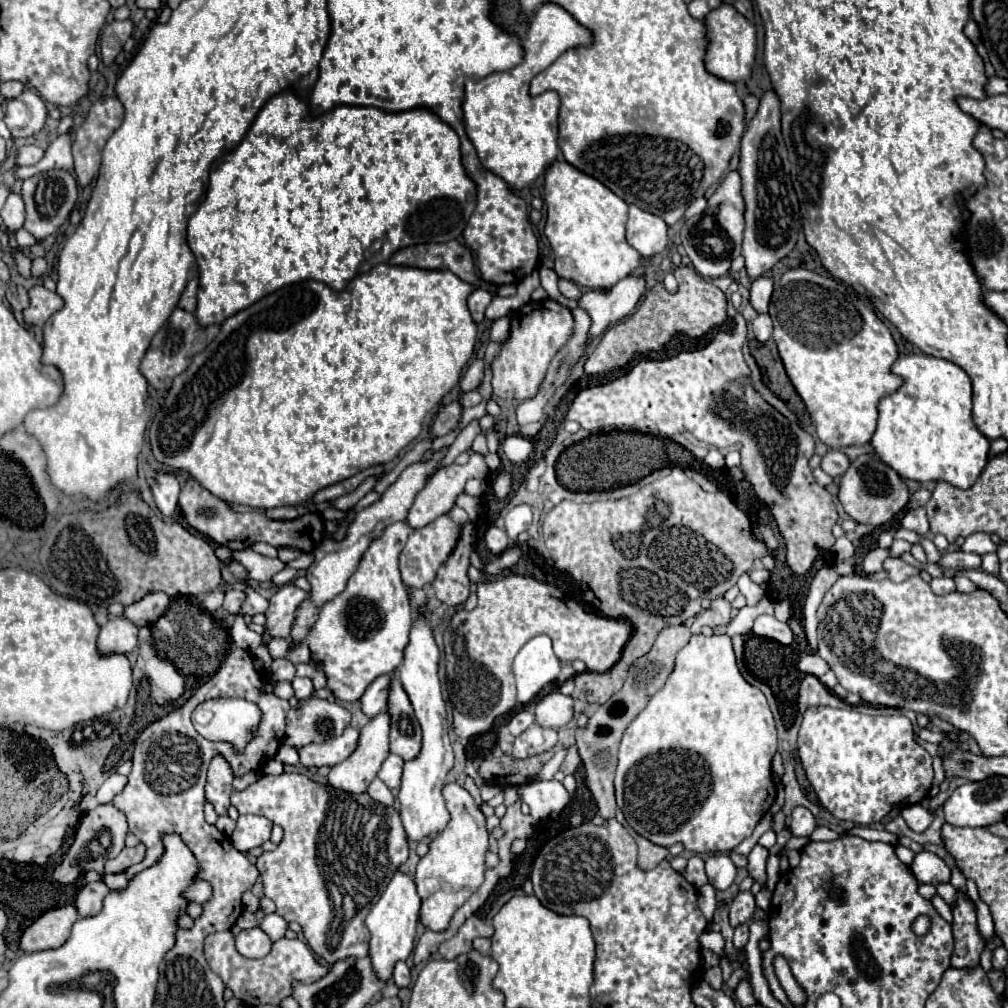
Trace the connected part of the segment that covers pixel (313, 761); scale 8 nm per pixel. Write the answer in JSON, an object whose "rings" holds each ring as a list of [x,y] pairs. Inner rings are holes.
{"rings":[[[347,727],[341,737],[327,739],[323,743],[309,743],[307,747],[303,747],[299,751],[299,761],[309,769],[323,767],[323,765],[333,767],[345,761],[355,751],[357,739],[359,739],[359,731],[353,727]]]}

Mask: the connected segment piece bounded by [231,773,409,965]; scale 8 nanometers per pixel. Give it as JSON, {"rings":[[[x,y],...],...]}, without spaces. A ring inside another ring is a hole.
{"rings":[[[283,773],[279,777],[275,775],[263,775],[259,781],[255,781],[253,785],[249,785],[245,791],[241,793],[233,793],[231,795],[231,805],[239,811],[239,813],[253,813],[253,815],[263,815],[267,819],[271,819],[273,823],[281,825],[285,835],[283,835],[283,841],[277,845],[275,851],[269,851],[269,853],[261,853],[257,857],[257,869],[261,873],[261,879],[263,879],[263,893],[265,897],[269,897],[273,903],[275,903],[275,913],[281,915],[287,923],[291,921],[297,921],[301,927],[303,927],[303,935],[307,939],[307,945],[315,951],[315,955],[319,955],[321,959],[325,959],[329,965],[337,963],[337,961],[343,961],[347,957],[367,957],[369,955],[369,931],[365,927],[365,917],[367,917],[367,911],[381,899],[387,883],[391,881],[391,875],[407,861],[409,857],[409,843],[407,843],[407,835],[405,835],[405,829],[403,829],[403,823],[401,823],[401,817],[399,817],[399,811],[395,807],[387,807],[387,805],[381,805],[377,801],[373,801],[369,797],[369,793],[359,793],[359,795],[351,795],[347,791],[339,791],[327,783],[317,783],[317,781],[311,781],[307,775],[301,775],[301,773]]]}

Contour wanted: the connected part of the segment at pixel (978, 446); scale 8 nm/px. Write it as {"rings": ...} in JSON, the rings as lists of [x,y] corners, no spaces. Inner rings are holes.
{"rings":[[[917,353],[901,355],[893,363],[891,373],[899,375],[903,379],[903,385],[895,393],[885,395],[879,401],[877,429],[871,437],[873,451],[879,455],[879,459],[883,459],[883,463],[895,469],[903,479],[913,479],[919,483],[943,479],[959,489],[971,487],[975,479],[981,475],[983,467],[987,465],[989,439],[979,433],[971,417],[971,379],[969,375],[951,361],[937,359],[931,355],[917,355]]]}

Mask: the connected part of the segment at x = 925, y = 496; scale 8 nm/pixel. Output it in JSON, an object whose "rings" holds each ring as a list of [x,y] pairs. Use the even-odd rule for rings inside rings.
{"rings":[[[919,489],[915,491],[911,497],[909,497],[909,509],[917,509],[917,507],[923,507],[931,497],[931,491],[927,489]]]}

